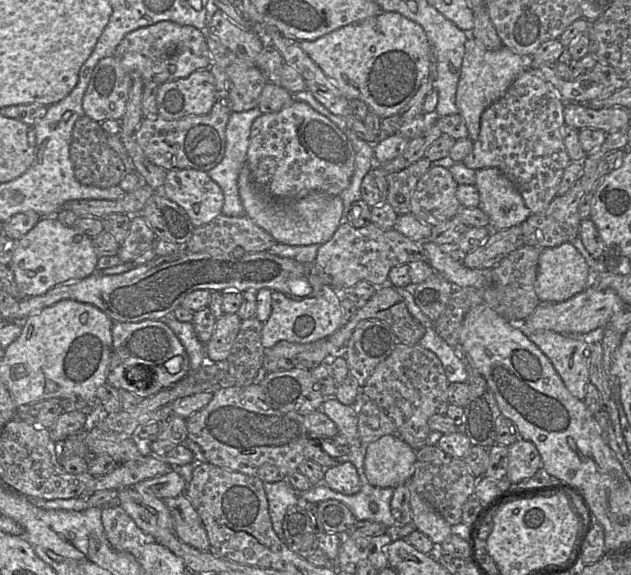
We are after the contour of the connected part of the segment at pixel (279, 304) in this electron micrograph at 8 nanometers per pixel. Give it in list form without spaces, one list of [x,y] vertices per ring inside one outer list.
[[[325,283],[314,297],[293,298],[282,292],[272,293],[272,312],[262,327],[262,345],[272,348],[280,341],[307,344],[327,339],[344,323],[342,292]]]

